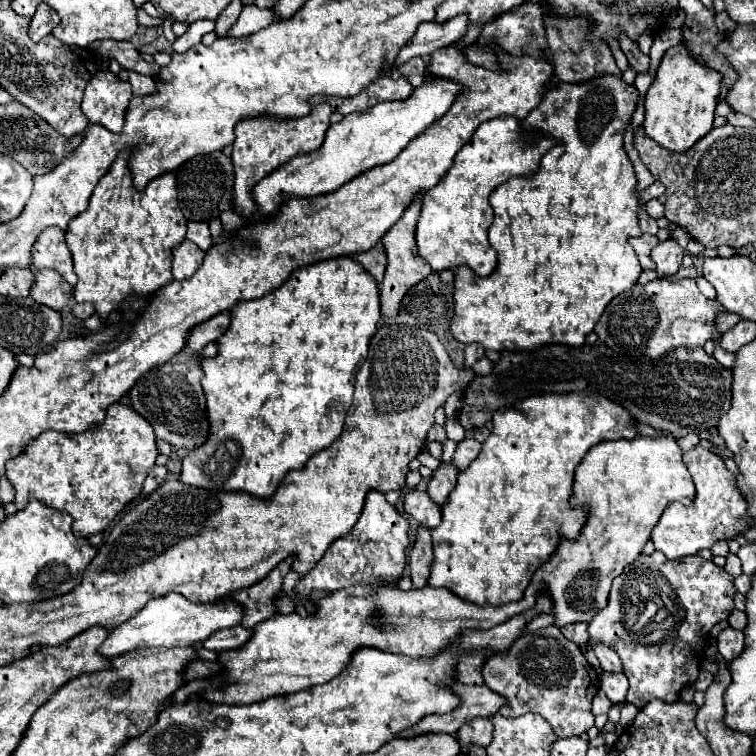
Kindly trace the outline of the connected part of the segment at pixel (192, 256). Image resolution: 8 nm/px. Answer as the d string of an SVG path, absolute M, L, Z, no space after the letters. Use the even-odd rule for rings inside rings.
M182 240L174 250L172 250L172 276L174 280L186 280L190 278L202 264L204 252L194 246L190 240Z

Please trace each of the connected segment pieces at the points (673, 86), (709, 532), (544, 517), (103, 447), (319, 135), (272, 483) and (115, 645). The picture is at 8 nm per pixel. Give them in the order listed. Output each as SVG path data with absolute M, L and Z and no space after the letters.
M684 44L670 48L658 66L654 84L644 96L646 118L642 128L646 136L670 152L690 150L702 136L712 130L720 80L722 76L718 72L700 66L694 58L690 58Z
M696 446L694 450L684 454L684 464L688 466L688 472L696 484L696 502L692 502L690 506L683 506L678 502L670 504L652 530L652 542L656 550L670 560L698 554L700 550L710 548L714 542L720 540L734 540L750 530L750 526L754 524L754 520L746 514L748 504L738 490L734 474L716 454L704 450L702 446Z
M586 392L576 394L544 394L530 396L516 406L498 410L492 418L492 432L482 442L482 450L476 460L458 474L458 484L450 494L450 500L442 506L442 522L432 530L434 538L434 564L428 578L430 586L444 586L456 596L478 604L496 606L520 600L526 586L532 580L532 570L538 570L550 560L560 542L560 530L566 540L576 540L586 524L588 510L584 506L572 506L574 470L586 452L606 440L638 436L636 422L608 398L592 396L592 404L586 402Z
M112 404L106 420L90 426L82 434L42 432L18 458L6 462L6 476L16 488L14 504L22 510L30 498L68 512L72 516L74 536L88 538L104 532L124 506L138 498L144 478L158 456L156 436L152 426L130 406Z
M318 104L308 116L294 118L290 122L274 122L274 118L242 118L236 126L236 140L232 144L232 162L234 162L234 212L240 218L248 218L256 204L252 200L252 188L278 166L292 160L296 154L308 154L322 146L324 134L330 126L330 104Z
M340 256L340 258L330 258L322 260L318 264L310 264L304 268L294 270L290 278L276 288L274 292L256 298L256 300L240 300L232 310L230 310L230 326L222 338L218 338L218 354L214 358L204 358L202 360L202 386L206 394L206 406L208 406L208 422L210 422L210 436L204 446L188 452L182 460L182 474L180 480L184 484L196 486L196 488L206 488L206 490L242 490L248 494L254 494L258 498L268 498L276 492L278 484L284 480L284 476L290 470L300 470L308 462L310 456L324 448L328 448L338 434L342 434L346 412L352 406L352 394L354 394L354 378L366 360L368 354L368 344L370 338L376 334L380 322L380 292L376 280L350 256Z
M166 594L162 598L150 600L134 618L114 628L108 634L106 642L98 646L98 652L104 658L116 658L136 648L196 646L196 644L202 644L210 634L240 624L240 620L242 620L242 608L230 598L214 604L194 604L194 602L186 602L186 598L180 594Z

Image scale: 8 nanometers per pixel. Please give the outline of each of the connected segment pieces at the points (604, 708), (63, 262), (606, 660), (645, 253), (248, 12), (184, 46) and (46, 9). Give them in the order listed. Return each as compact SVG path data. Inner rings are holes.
M600 690L596 696L594 696L594 702L592 702L592 714L598 716L598 714L606 714L608 710L612 708L612 702L606 698L606 694Z
M56 226L46 228L34 242L30 270L42 268L56 270L62 276L62 280L66 280L70 286L76 284L76 274L72 270L72 254L66 246L64 232Z
M592 644L592 650L594 650L596 658L600 660L600 668L604 672L612 672L612 674L622 674L624 672L618 654L614 654L612 648L608 648L604 644Z
M642 234L642 236L638 236L638 238L630 238L628 242L630 242L630 246L634 248L634 252L636 252L638 260L640 260L642 270L654 270L654 262L652 262L652 258L650 258L650 252L652 252L652 248L660 242L658 236Z
M244 6L236 24L230 28L230 36L246 36L272 24L270 10L260 10L258 6Z
M202 20L202 22L190 24L188 30L186 30L180 38L174 40L174 44L172 44L174 52L186 52L186 50L190 50L190 48L192 48L194 44L198 44L200 38L202 38L204 34L208 34L208 32L214 32L214 22L212 22L212 20Z
M42 2L36 10L36 14L32 16L32 22L30 22L30 32L28 34L30 34L32 42L38 42L44 36L48 36L58 22L60 22L60 16L48 4Z

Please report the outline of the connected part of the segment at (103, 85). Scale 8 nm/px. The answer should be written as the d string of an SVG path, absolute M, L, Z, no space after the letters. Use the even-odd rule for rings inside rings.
M110 70L96 72L82 98L82 112L92 124L100 124L112 132L122 132L124 114L132 98L132 88Z

